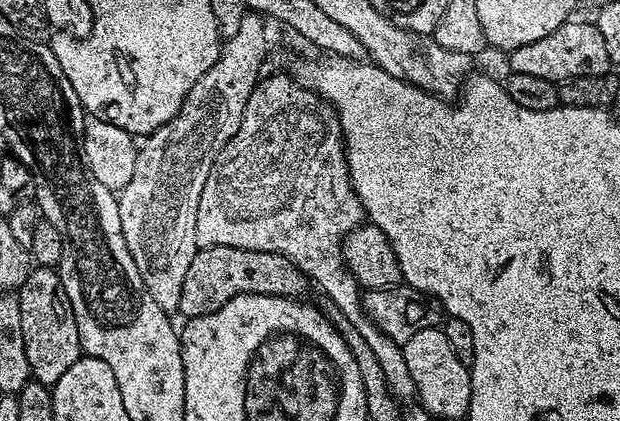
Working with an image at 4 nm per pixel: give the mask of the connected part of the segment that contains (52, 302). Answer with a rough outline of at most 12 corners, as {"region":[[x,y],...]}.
{"region":[[60,272],[16,290],[32,380],[52,387],[82,357]]}

